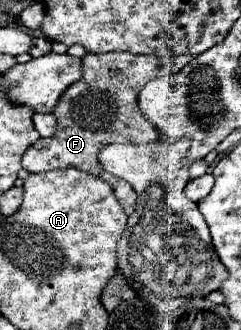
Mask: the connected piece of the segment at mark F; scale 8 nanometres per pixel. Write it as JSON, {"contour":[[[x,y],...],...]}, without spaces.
{"contour":[[[107,52],[107,54],[85,54],[83,56],[83,78],[63,92],[53,114],[57,118],[57,132],[51,138],[39,138],[25,154],[23,168],[31,174],[51,172],[59,168],[79,168],[105,180],[115,192],[117,202],[123,206],[125,214],[135,210],[135,190],[127,188],[127,182],[111,176],[97,160],[103,146],[111,142],[125,144],[147,144],[157,138],[157,130],[143,118],[137,106],[137,96],[141,88],[159,76],[175,74],[187,66],[191,56],[171,56],[163,58],[157,54],[129,54],[129,52]]]}

